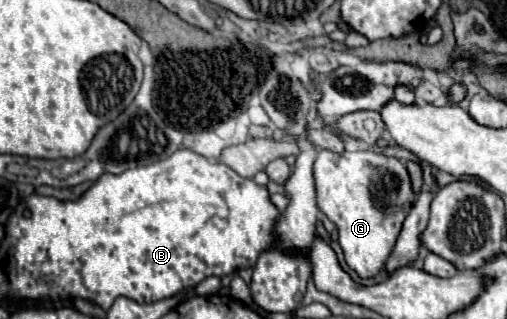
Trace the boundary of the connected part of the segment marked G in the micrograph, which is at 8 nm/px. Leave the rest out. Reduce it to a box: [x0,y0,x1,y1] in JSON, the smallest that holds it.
[314,150,414,278]

